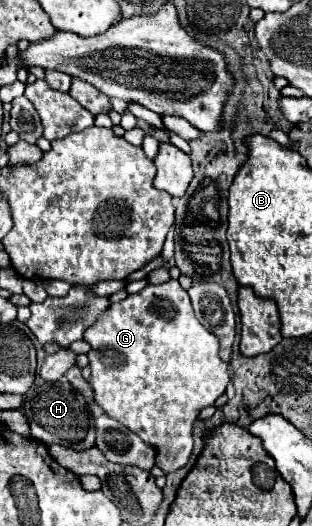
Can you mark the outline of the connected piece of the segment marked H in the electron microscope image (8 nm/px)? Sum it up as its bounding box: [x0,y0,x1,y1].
[24,378,96,450]

